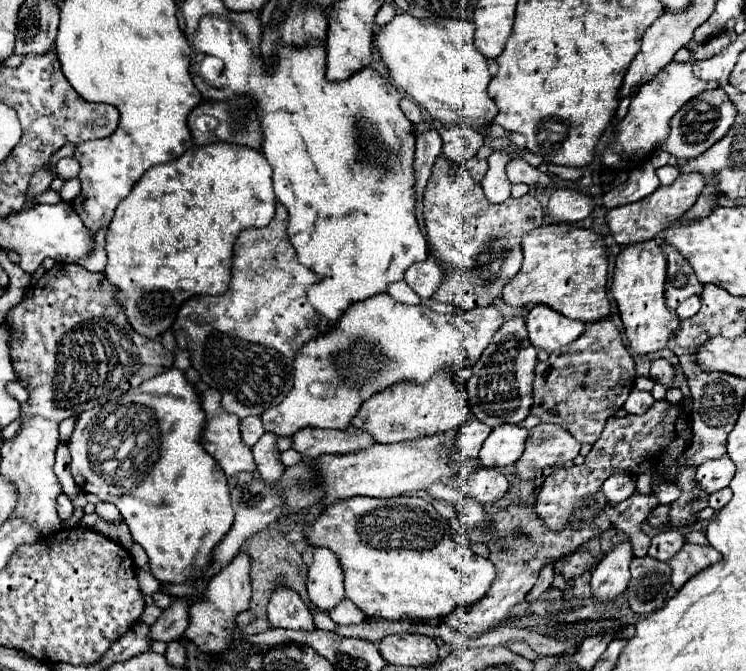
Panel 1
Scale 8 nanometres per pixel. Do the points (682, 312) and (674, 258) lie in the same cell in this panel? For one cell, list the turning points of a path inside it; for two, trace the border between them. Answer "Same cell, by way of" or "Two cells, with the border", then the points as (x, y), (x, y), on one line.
Two cells, with the border (676, 312), (677, 308), (685, 300), (687, 300), (689, 296), (700, 295)

